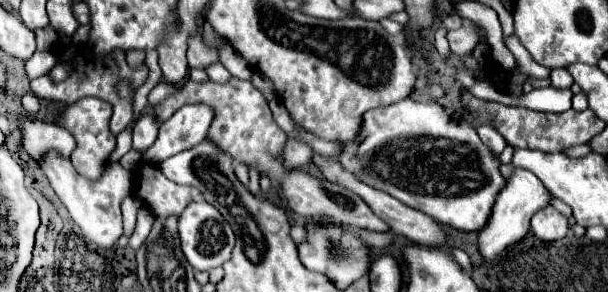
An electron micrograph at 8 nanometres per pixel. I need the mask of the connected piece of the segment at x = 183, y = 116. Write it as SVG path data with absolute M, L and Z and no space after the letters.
M191 104L179 108L169 120L163 122L159 138L151 148L141 152L141 162L161 162L183 150L197 146L209 130L213 110L203 104Z

